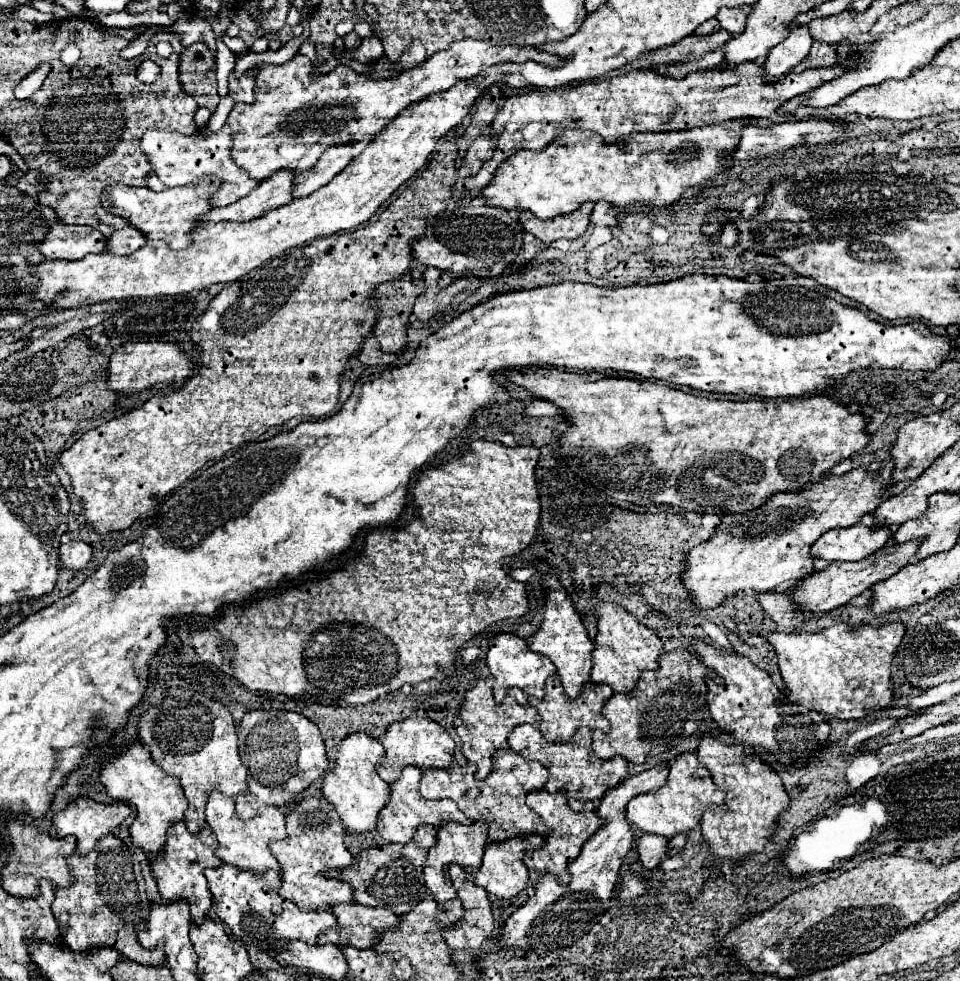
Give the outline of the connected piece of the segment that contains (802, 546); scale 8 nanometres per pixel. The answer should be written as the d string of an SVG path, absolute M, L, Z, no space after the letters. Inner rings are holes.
M856 467L840 477L826 477L824 481L814 483L808 489L794 491L794 493L776 493L772 495L764 507L752 509L750 513L734 513L726 515L718 525L714 537L706 543L700 543L690 549L688 553L688 569L682 575L684 587L694 597L696 605L702 611L718 607L728 595L742 593L752 589L754 593L760 591L774 591L784 581L798 581L814 573L812 561L812 543L832 527L850 527L860 521L860 517L872 513L890 493L894 485L890 485L878 471L868 471L866 467Z

